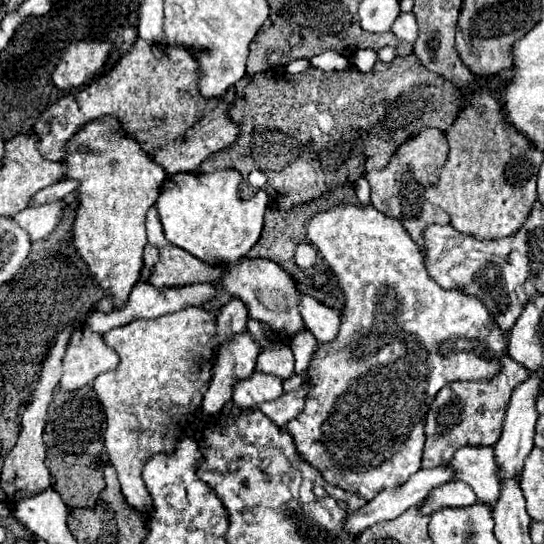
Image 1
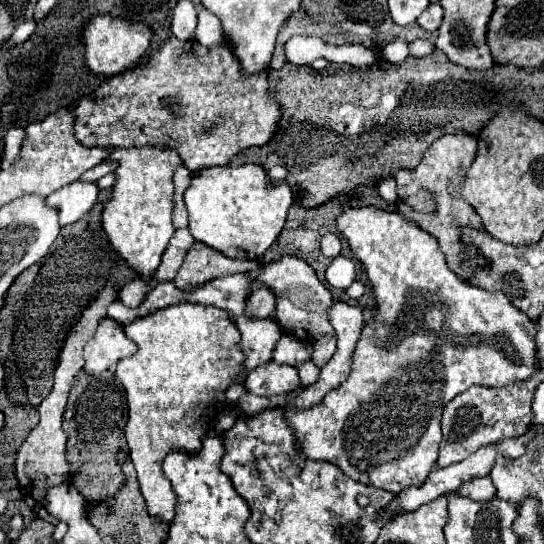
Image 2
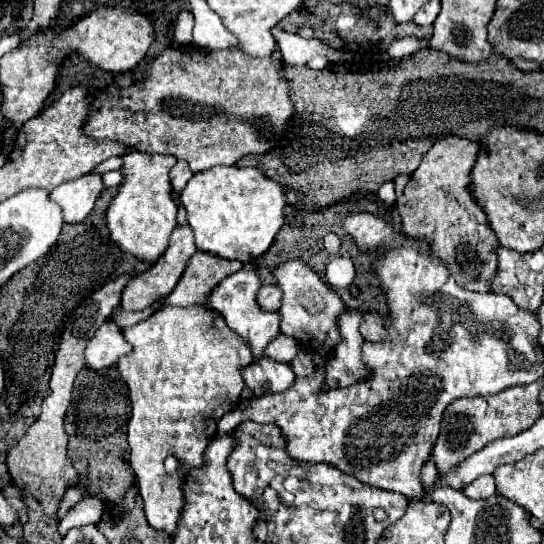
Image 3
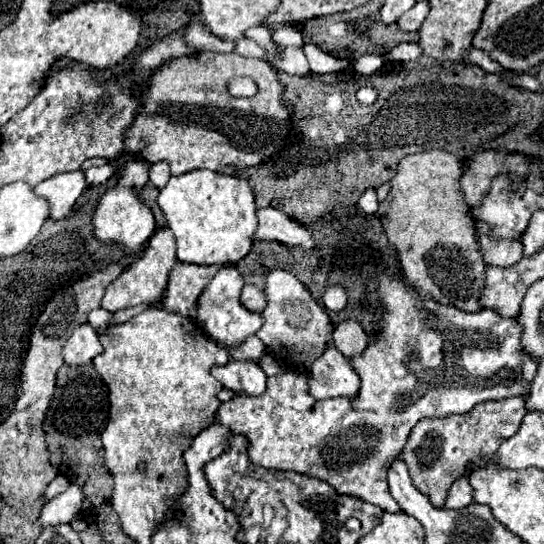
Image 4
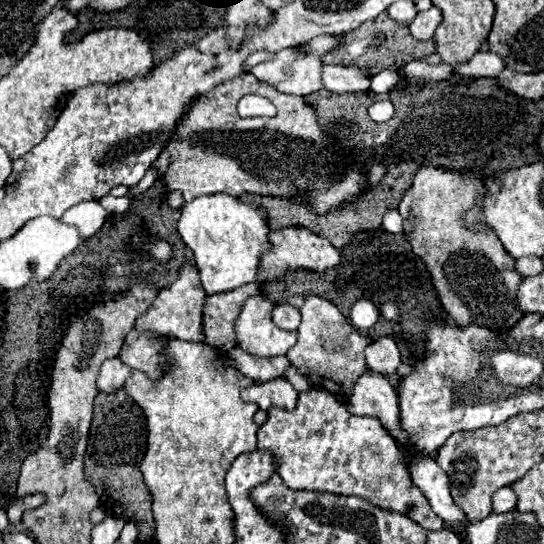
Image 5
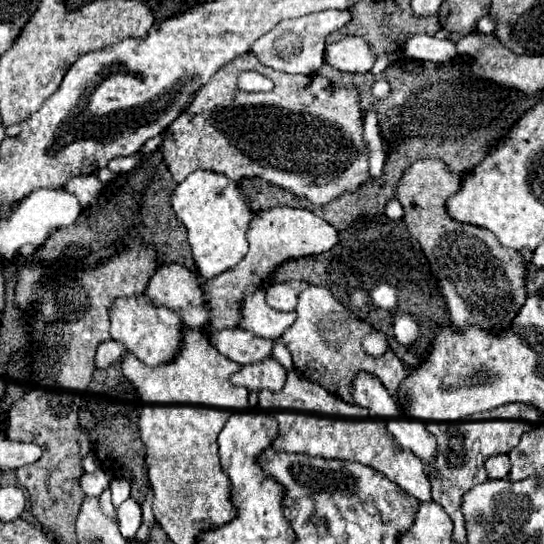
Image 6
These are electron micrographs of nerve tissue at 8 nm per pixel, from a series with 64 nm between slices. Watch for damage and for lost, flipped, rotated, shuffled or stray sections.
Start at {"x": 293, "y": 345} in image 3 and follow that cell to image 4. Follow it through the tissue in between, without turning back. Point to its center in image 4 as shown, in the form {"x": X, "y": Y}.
{"x": 253, "y": 350}

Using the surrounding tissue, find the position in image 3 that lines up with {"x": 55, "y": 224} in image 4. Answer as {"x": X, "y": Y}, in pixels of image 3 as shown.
{"x": 75, "y": 224}

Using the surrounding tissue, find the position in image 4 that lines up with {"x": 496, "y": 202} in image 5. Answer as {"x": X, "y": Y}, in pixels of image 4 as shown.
{"x": 474, "y": 193}

